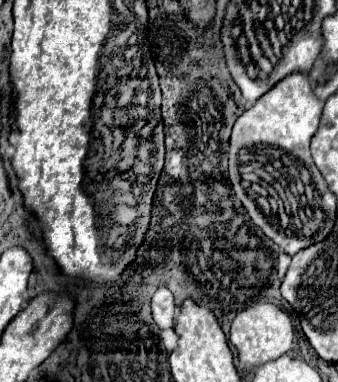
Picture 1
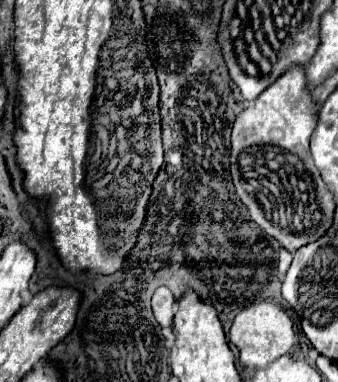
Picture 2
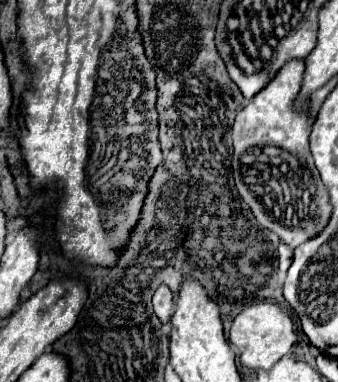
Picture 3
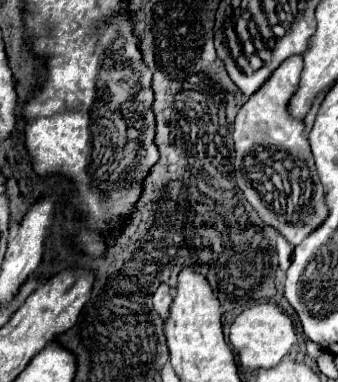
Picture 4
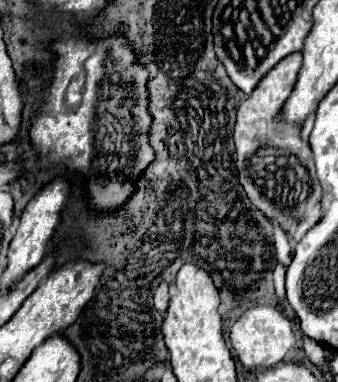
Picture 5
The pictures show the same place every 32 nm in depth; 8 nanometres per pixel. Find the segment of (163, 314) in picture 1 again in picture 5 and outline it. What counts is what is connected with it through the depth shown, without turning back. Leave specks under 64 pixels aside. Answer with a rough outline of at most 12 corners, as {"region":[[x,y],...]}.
{"region":[[168,282],[156,288],[154,306],[160,312],[166,312],[170,300]]}

